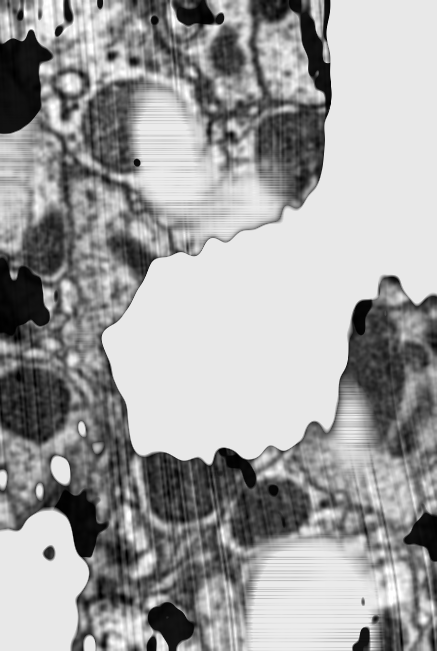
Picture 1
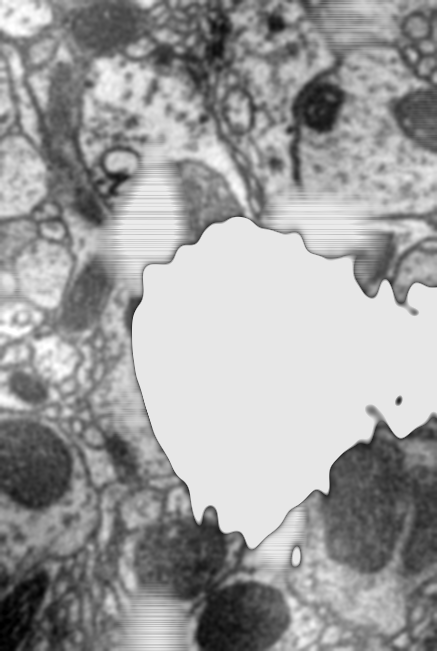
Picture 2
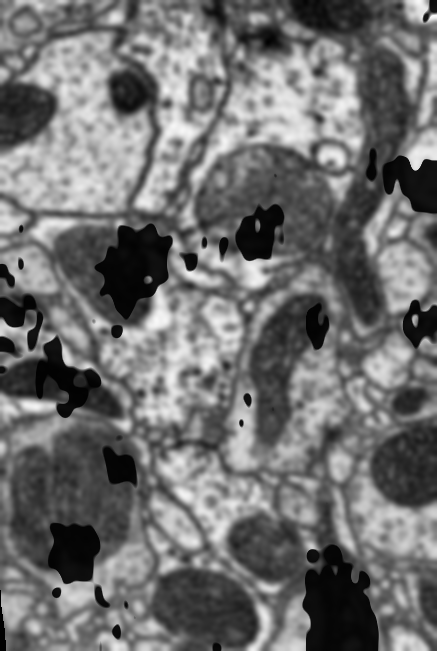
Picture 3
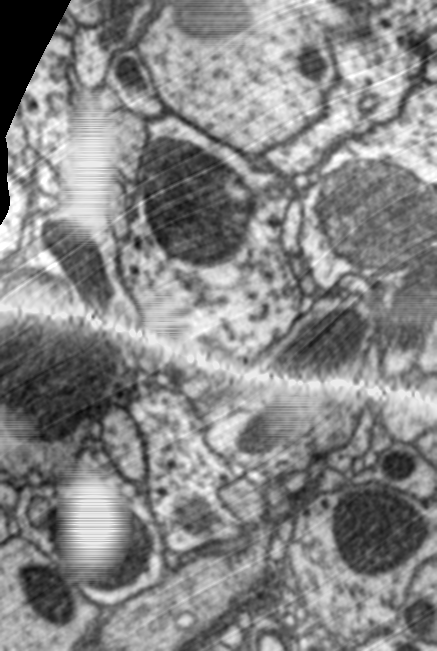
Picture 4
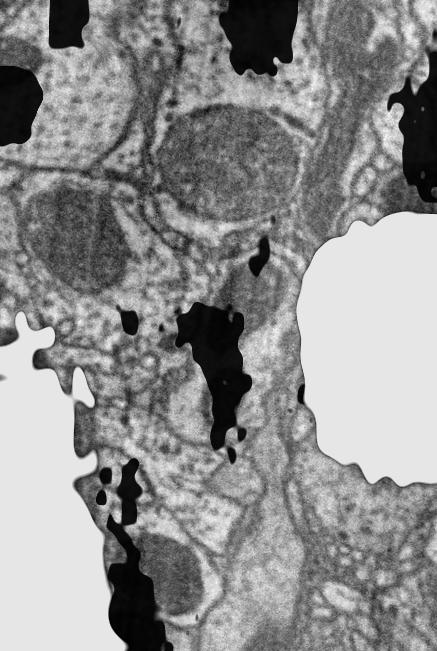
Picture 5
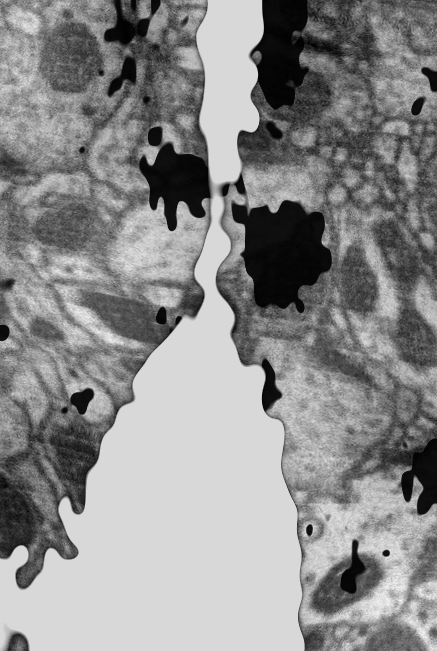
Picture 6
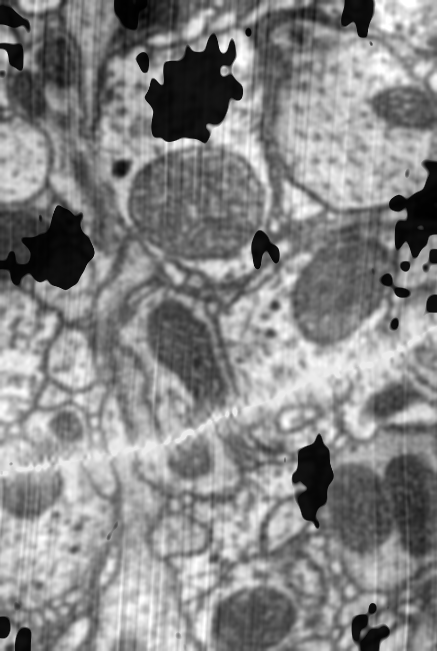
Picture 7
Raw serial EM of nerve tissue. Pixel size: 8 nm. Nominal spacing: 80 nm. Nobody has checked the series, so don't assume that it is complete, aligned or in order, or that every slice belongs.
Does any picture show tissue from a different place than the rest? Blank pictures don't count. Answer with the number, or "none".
6

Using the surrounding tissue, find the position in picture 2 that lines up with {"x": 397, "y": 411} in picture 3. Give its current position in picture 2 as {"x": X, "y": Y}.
{"x": 45, "y": 402}

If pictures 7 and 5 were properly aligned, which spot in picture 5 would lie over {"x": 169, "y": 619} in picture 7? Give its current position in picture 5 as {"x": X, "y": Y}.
{"x": 239, "y": 569}

